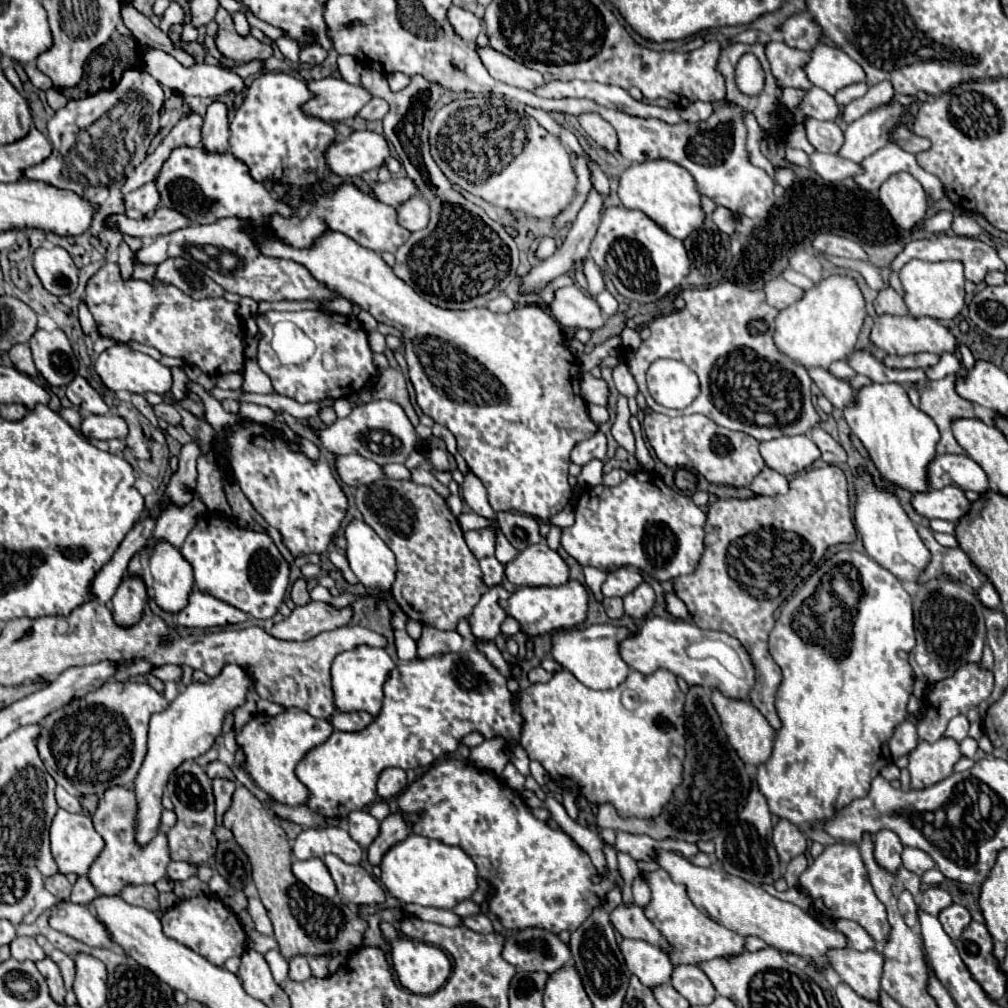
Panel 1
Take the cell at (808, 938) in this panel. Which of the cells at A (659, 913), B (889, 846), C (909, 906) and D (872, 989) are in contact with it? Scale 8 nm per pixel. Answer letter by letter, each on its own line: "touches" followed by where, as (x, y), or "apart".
A: touches (697, 907)
B: apart
C: apart
D: touches (833, 947)

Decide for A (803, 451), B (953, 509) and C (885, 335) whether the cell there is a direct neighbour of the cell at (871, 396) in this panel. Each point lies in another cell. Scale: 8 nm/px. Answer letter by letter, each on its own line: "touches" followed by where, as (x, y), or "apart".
A: apart
B: touches (920, 491)
C: apart

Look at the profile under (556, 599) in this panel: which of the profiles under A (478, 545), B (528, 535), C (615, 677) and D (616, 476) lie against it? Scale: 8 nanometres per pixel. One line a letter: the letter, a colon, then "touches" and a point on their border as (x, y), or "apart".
A: apart
B: apart
C: touches (565, 628)
D: apart

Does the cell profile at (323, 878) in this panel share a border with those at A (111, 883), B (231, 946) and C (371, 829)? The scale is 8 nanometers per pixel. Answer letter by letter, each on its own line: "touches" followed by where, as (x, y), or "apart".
A: apart
B: apart
C: apart

